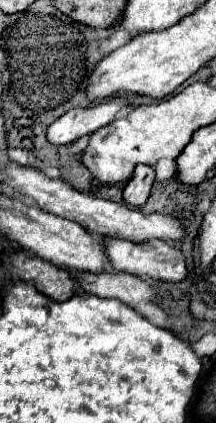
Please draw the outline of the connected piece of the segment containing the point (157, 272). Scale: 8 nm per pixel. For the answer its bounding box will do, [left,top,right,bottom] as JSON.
[101,238,187,282]

